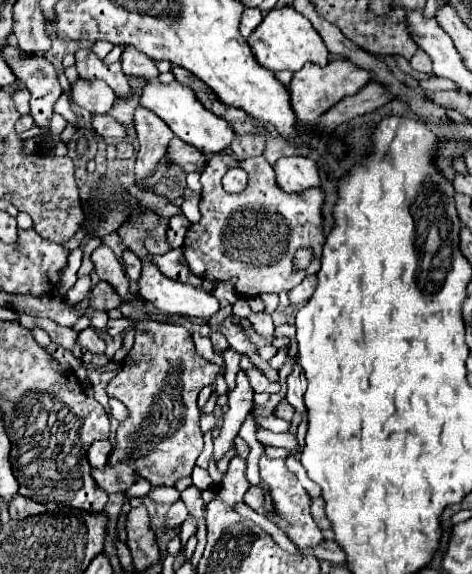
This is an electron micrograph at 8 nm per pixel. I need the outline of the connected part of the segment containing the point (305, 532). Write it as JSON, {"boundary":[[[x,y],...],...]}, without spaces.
{"boundary":[[[261,456],[259,460],[259,468],[261,468],[261,480],[269,486],[271,490],[271,496],[273,496],[273,502],[275,502],[275,510],[279,514],[277,522],[279,522],[279,528],[301,548],[301,550],[307,550],[307,548],[313,548],[317,544],[323,542],[323,534],[319,530],[319,526],[315,524],[313,516],[311,516],[311,496],[307,494],[307,490],[299,484],[299,480],[295,478],[295,474],[291,470],[287,470],[285,466],[285,460],[279,458],[279,460],[267,460],[265,456]]]}

